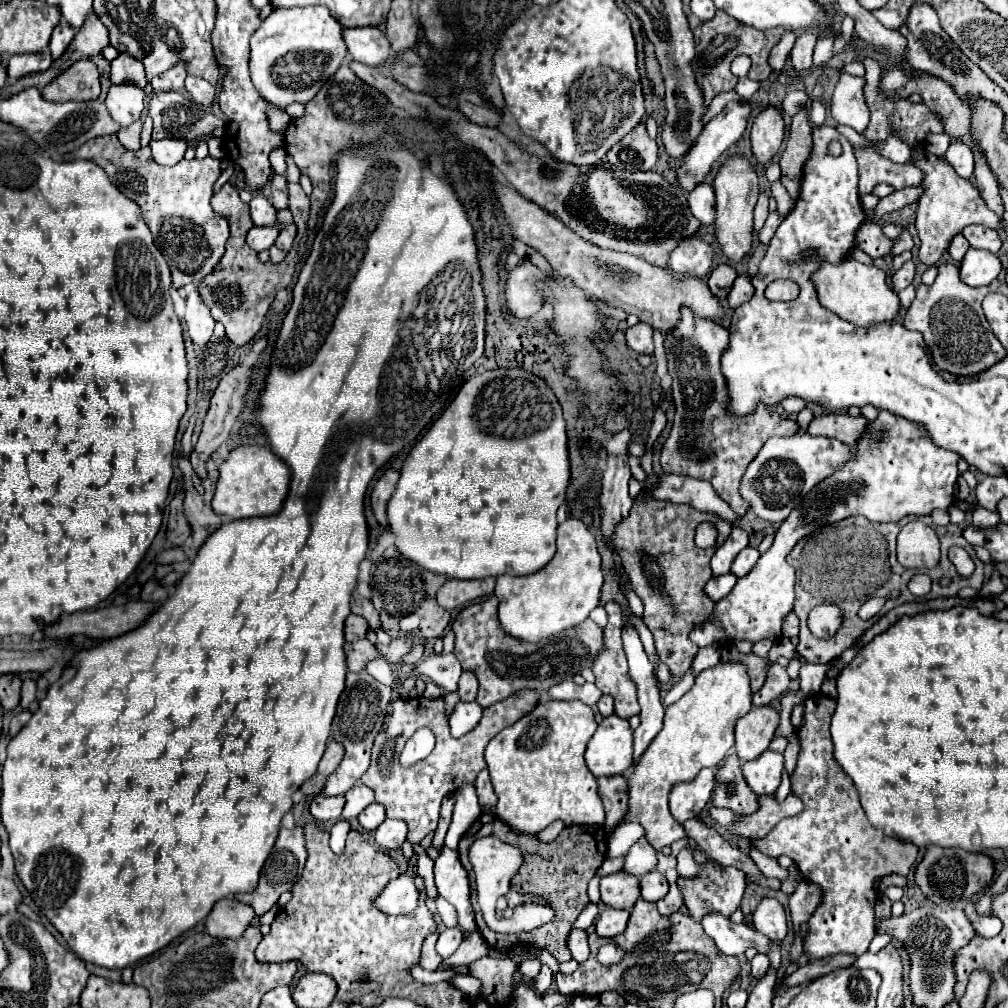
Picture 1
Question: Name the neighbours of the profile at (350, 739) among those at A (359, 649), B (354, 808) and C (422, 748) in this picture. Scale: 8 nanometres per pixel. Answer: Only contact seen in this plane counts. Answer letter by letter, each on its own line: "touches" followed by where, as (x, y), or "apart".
A: touches (356, 671)
B: touches (349, 788)
C: apart

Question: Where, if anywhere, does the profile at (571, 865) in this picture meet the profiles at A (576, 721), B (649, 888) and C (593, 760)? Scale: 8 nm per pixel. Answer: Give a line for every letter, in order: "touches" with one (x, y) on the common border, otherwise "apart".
A: touches (584, 825)
B: apart
C: apart

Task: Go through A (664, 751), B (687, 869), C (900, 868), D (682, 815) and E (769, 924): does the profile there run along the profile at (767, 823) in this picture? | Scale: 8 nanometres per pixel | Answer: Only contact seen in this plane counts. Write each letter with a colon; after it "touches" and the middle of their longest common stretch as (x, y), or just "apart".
A: apart
B: apart
C: touches (785, 818)
D: apart
E: apart

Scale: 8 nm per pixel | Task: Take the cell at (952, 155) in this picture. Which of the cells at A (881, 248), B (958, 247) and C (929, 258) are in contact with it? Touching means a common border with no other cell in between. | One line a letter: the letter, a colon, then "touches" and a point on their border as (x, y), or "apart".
A: apart
B: apart
C: touches (954, 169)

